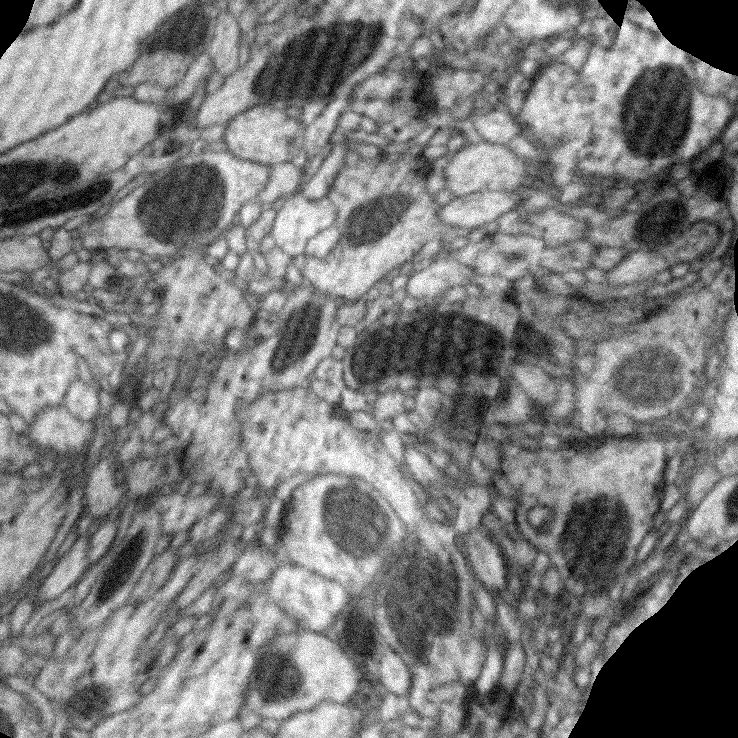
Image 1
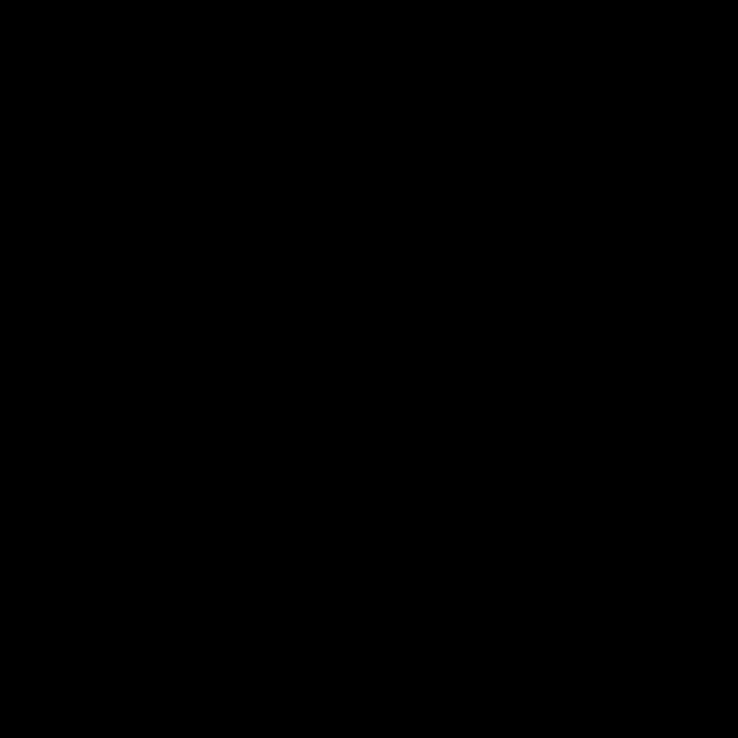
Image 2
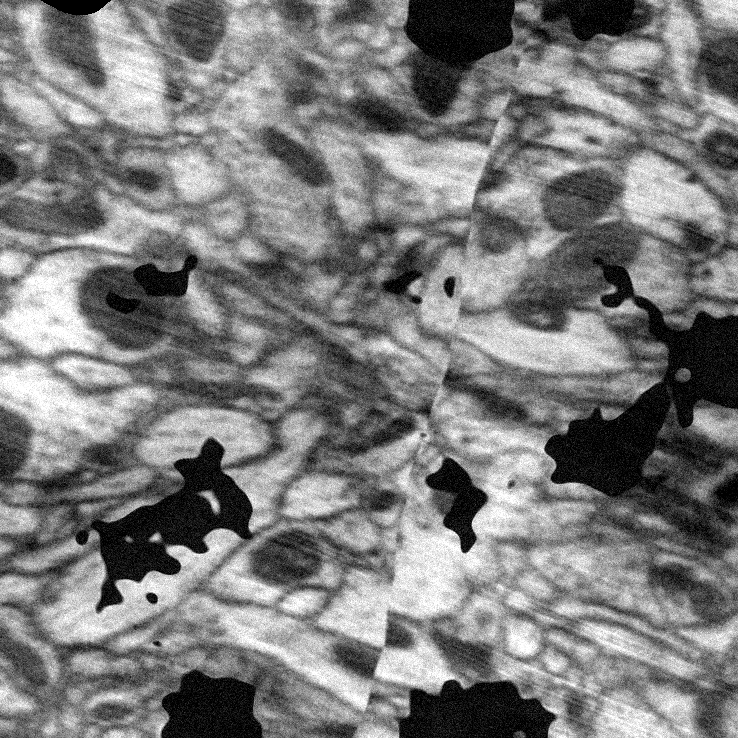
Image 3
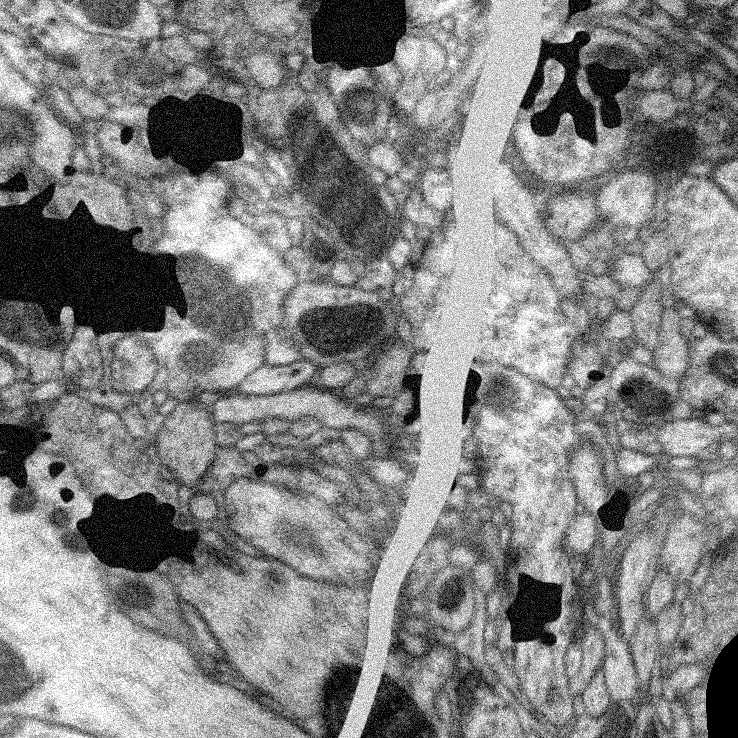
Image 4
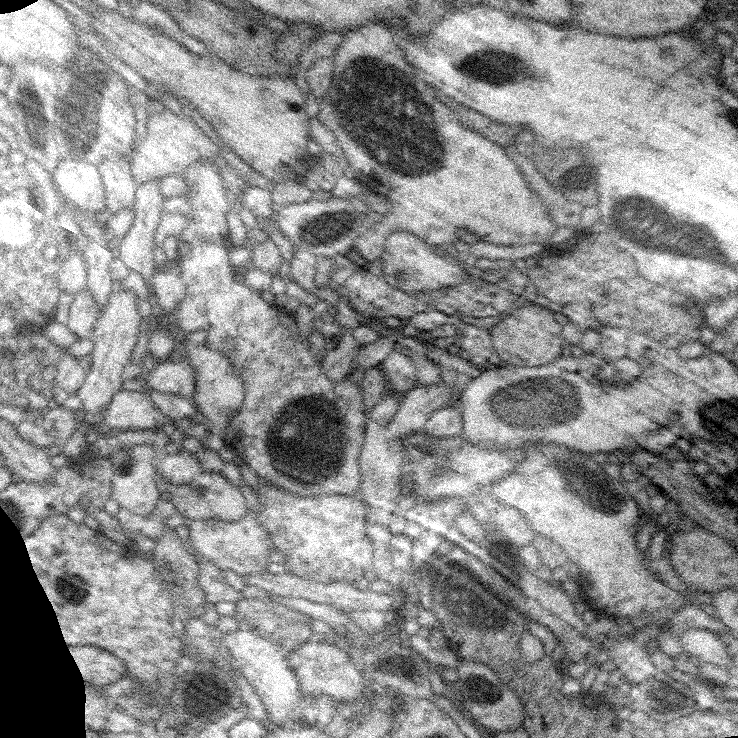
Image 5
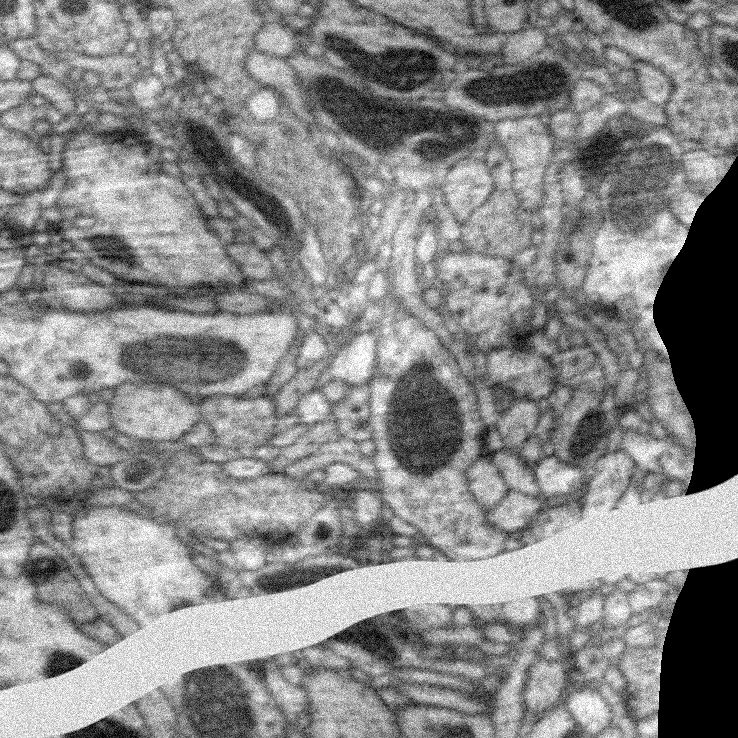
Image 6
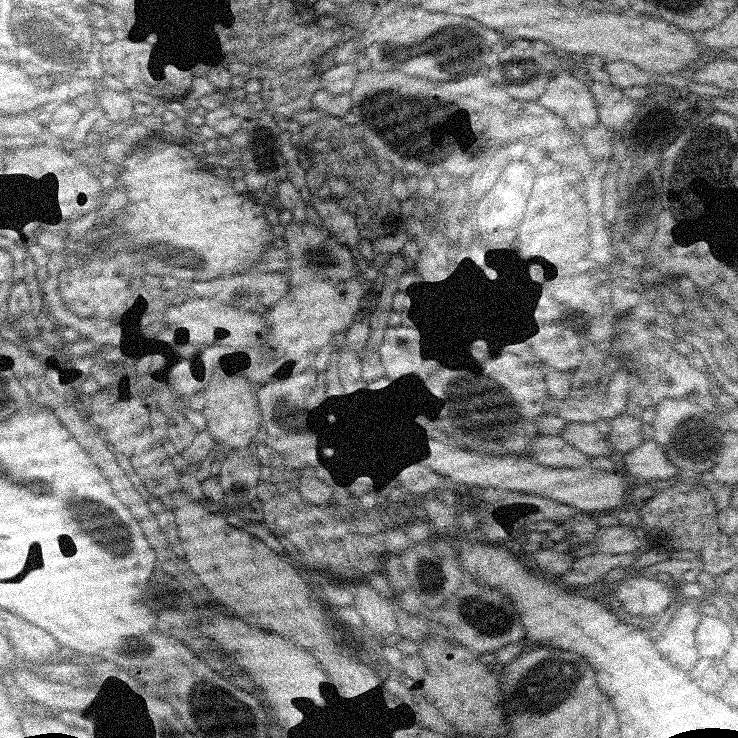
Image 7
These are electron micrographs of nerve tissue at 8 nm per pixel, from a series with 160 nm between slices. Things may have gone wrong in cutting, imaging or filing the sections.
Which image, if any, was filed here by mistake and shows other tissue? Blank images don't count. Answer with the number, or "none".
3

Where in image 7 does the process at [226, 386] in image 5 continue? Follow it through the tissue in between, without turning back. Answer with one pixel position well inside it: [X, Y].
[552, 452]

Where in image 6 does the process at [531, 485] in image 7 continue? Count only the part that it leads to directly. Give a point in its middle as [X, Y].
[513, 512]

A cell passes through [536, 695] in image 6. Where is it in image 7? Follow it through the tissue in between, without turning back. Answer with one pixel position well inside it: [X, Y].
[642, 596]

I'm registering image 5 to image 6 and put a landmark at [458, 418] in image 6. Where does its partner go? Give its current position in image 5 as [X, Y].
[264, 458]

